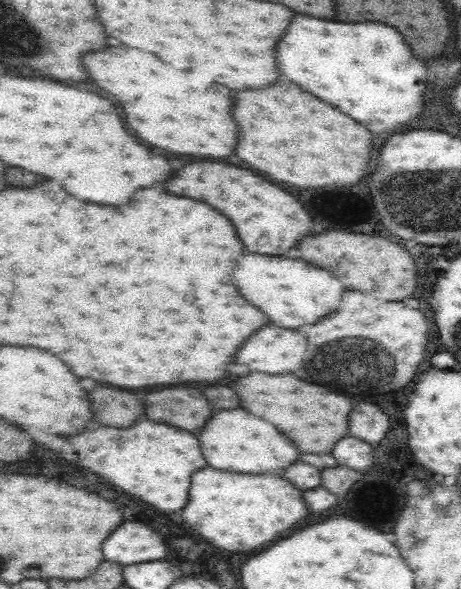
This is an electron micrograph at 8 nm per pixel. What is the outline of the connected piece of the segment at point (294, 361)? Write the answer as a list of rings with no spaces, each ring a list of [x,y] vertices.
[[[264,326],[252,332],[244,344],[240,344],[232,362],[246,366],[252,372],[288,374],[302,366],[304,350],[306,340],[298,334],[276,326]]]

